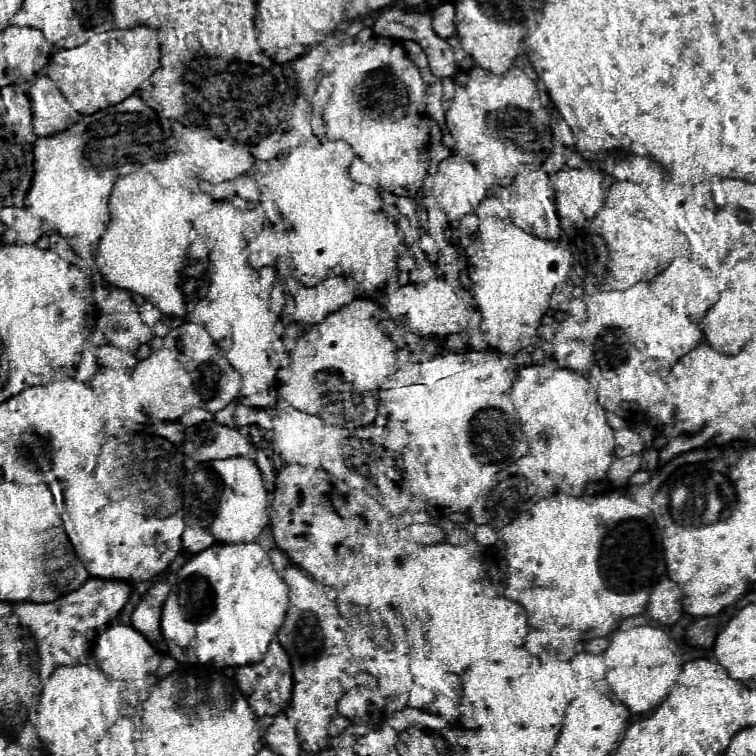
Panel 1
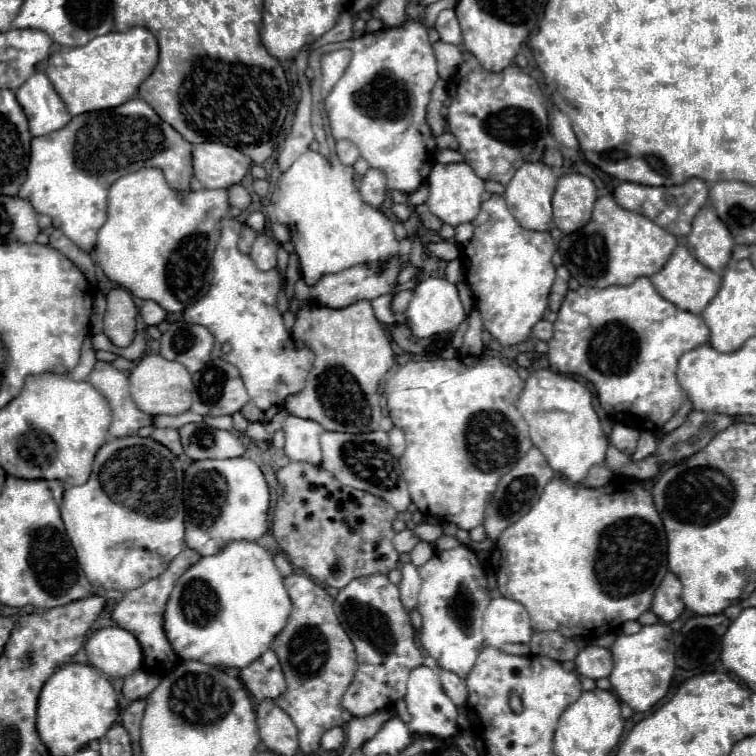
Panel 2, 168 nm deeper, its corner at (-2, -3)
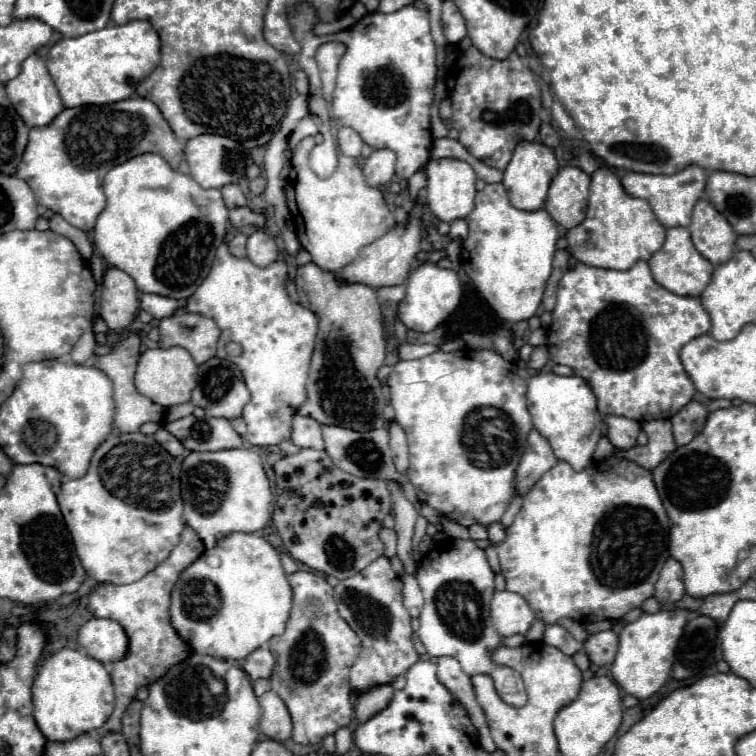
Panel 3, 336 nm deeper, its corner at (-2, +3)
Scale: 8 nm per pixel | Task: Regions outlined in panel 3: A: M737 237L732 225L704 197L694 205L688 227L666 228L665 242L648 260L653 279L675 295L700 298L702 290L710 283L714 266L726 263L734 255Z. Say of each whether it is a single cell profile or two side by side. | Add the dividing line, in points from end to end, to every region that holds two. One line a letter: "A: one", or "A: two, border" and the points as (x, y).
A: two, border (688, 227), (693, 247), (714, 265)

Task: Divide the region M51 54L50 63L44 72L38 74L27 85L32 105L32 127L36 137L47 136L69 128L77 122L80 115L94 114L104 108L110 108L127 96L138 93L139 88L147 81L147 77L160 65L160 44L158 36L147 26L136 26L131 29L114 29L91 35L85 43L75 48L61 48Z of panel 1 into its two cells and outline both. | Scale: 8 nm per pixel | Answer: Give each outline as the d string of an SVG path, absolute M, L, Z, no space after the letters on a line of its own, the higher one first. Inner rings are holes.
M147 26L131 29L114 29L91 35L85 43L75 48L61 48L51 54L45 74L57 84L63 97L79 115L94 114L110 108L127 96L138 93L147 77L160 65L158 36Z
M41 73L27 85L32 105L32 127L36 137L47 136L69 128L80 115L65 100L57 84Z

